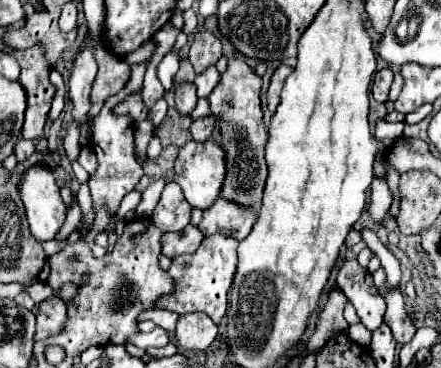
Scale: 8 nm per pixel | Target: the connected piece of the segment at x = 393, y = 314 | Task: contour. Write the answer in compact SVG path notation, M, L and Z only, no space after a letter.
M378 267L374 273L372 273L372 279L374 279L374 285L378 289L378 293L384 297L388 309L386 309L386 323L390 325L392 329L392 335L398 343L406 345L414 333L416 333L416 327L406 311L406 303L404 303L404 295L400 289L392 289L386 285L386 273L382 267Z

